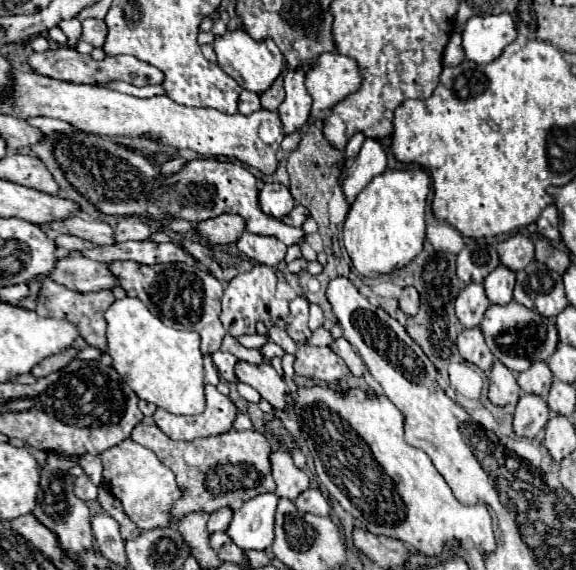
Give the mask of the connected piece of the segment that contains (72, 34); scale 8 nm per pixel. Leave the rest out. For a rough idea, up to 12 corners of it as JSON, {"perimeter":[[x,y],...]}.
{"perimeter":[[77,17],[61,21],[57,27],[75,47],[81,37],[81,21]]}

